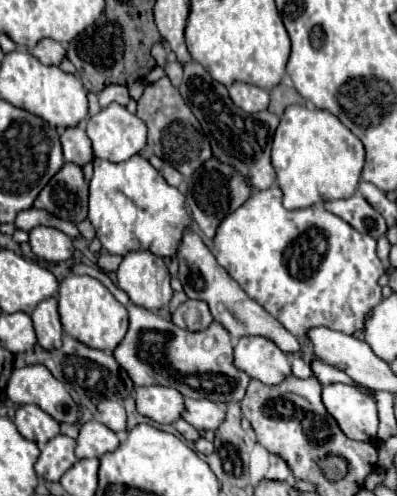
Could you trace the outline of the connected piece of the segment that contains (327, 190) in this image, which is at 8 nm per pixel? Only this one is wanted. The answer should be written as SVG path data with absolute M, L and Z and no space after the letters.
M288 106L274 134L272 166L278 174L276 182L284 192L284 208L308 208L328 200L350 198L358 190L364 168L364 146L336 116L328 114L328 110Z

